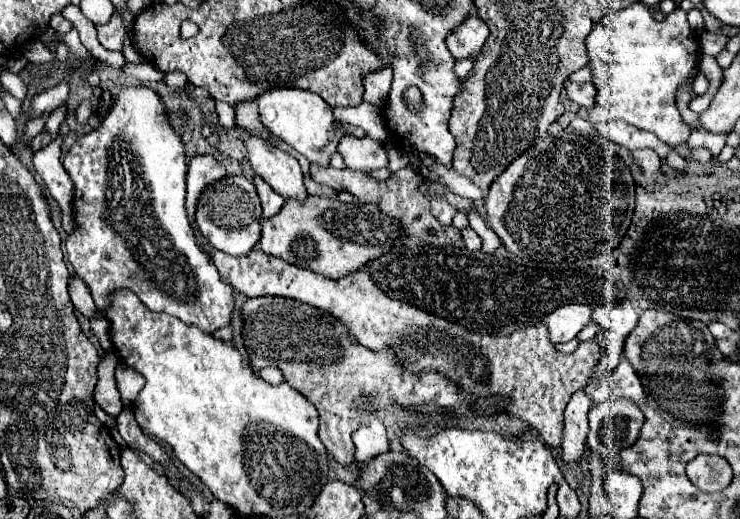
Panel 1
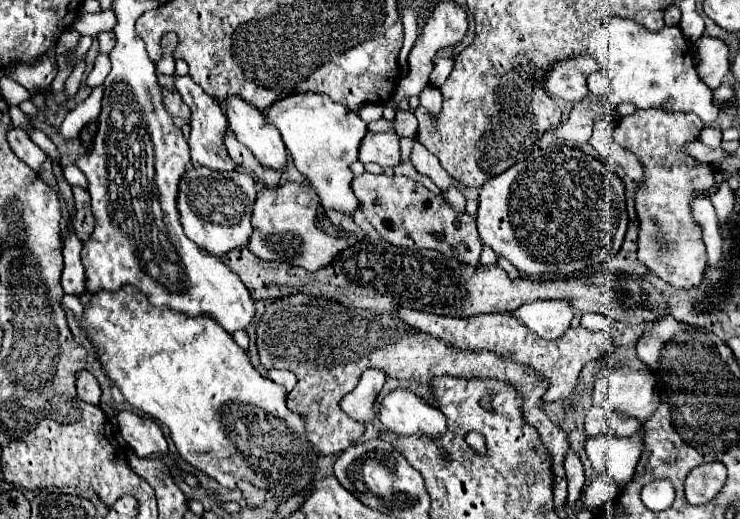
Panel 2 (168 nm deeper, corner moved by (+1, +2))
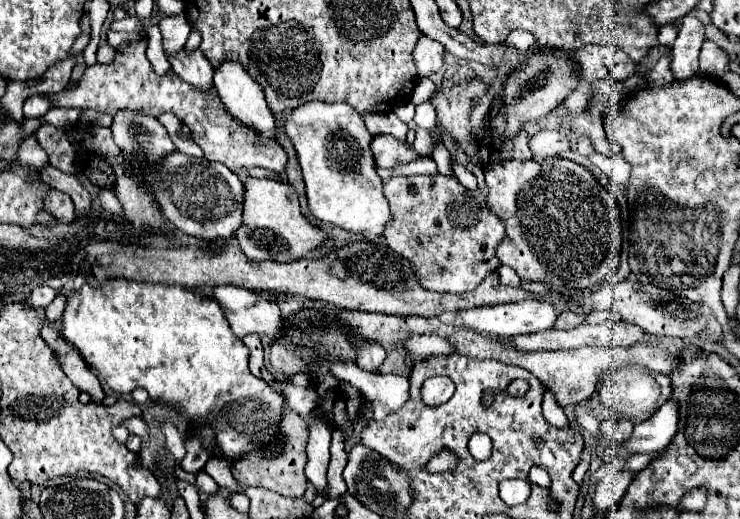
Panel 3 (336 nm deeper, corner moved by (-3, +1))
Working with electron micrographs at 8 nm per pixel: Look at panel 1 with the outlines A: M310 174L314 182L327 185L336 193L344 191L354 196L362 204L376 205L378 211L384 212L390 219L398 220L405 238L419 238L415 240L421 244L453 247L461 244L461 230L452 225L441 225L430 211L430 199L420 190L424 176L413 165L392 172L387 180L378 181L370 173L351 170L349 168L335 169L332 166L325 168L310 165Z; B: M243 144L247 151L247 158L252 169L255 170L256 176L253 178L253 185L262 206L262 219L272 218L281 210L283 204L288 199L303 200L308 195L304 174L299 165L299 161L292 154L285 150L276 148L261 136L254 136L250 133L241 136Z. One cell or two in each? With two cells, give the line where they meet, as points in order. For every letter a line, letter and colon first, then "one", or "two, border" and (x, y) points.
A: one
B: two, border (257, 175), (260, 175), (285, 200)

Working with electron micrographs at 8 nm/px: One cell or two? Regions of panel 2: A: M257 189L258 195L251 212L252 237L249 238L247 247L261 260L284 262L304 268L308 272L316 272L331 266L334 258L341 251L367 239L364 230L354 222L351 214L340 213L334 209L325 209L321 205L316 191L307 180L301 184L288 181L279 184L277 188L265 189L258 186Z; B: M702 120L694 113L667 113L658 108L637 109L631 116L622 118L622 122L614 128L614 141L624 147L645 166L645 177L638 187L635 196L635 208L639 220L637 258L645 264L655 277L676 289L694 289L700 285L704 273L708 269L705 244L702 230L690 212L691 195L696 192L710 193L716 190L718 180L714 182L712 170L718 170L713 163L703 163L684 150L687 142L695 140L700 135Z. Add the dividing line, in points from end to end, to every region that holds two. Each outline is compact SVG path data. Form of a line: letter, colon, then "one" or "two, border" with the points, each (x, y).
A: one
B: one

